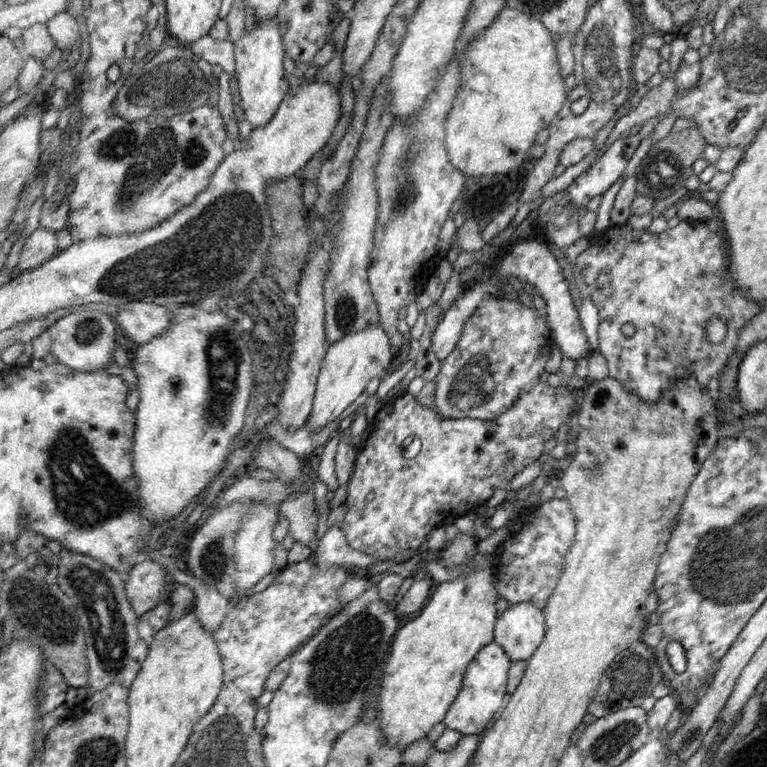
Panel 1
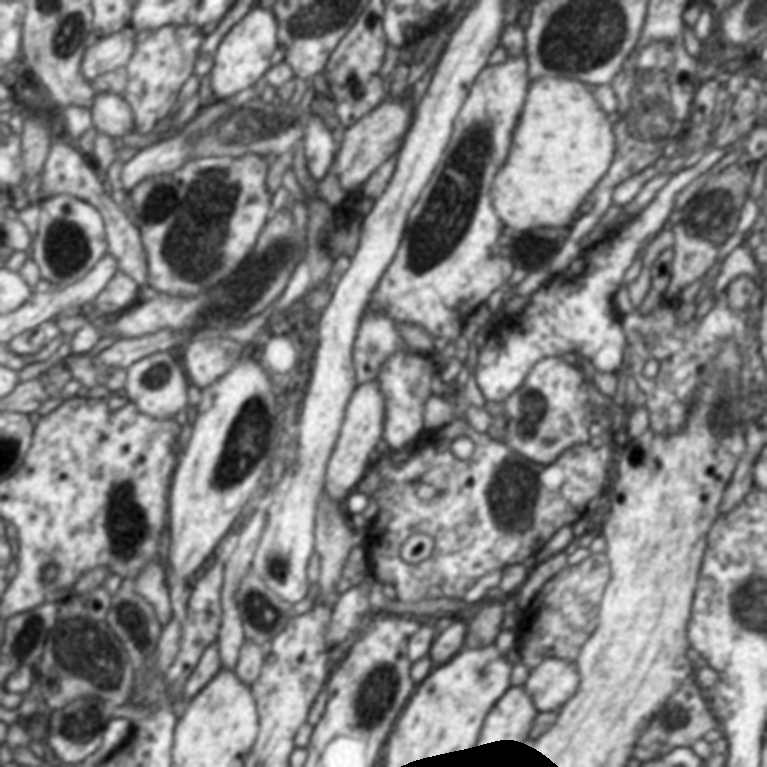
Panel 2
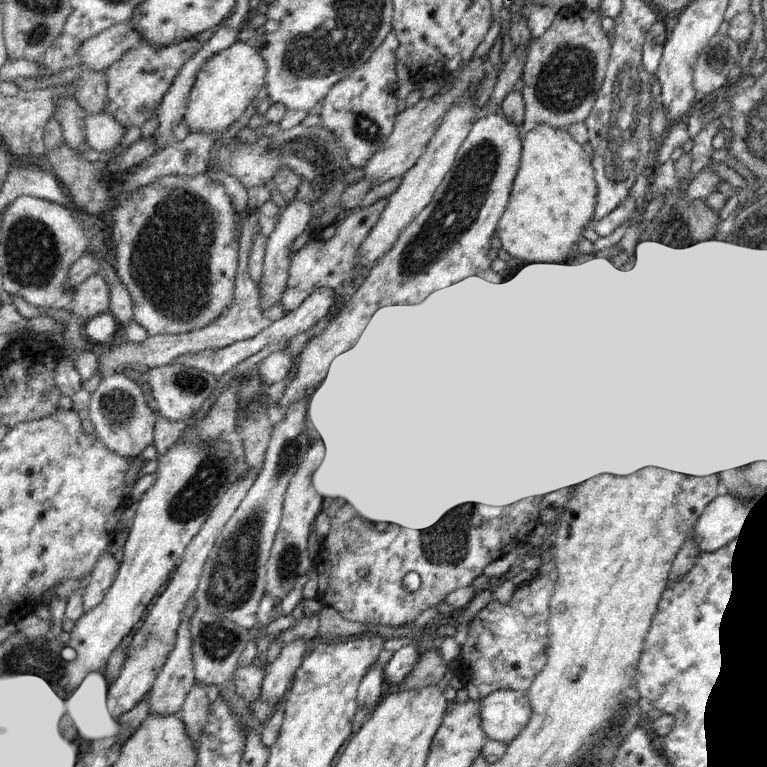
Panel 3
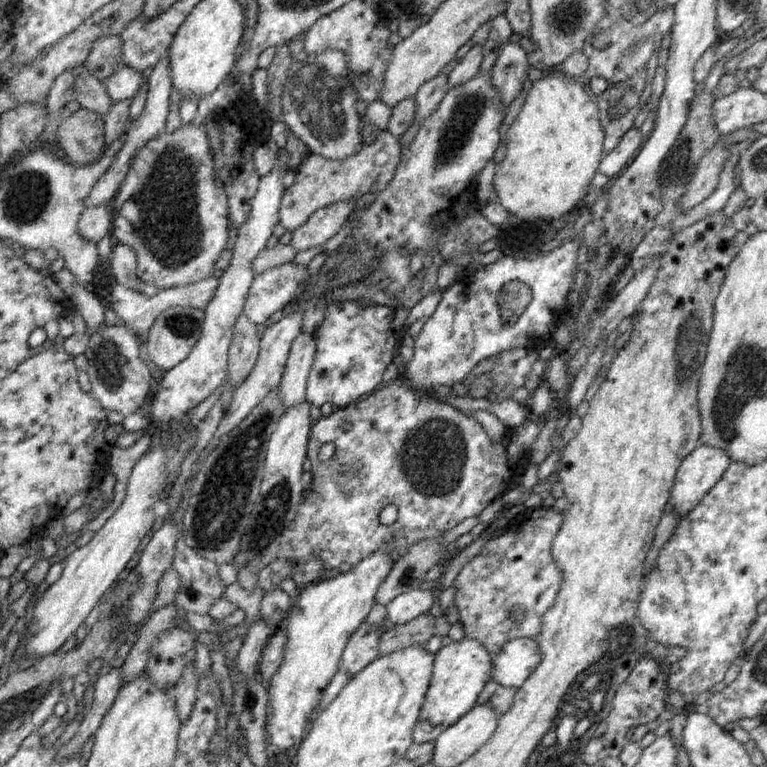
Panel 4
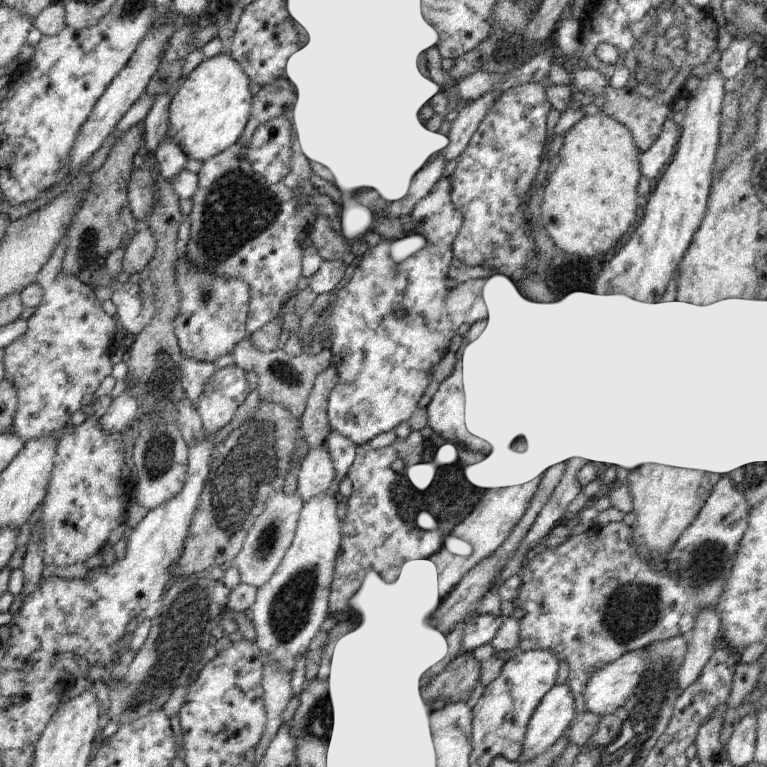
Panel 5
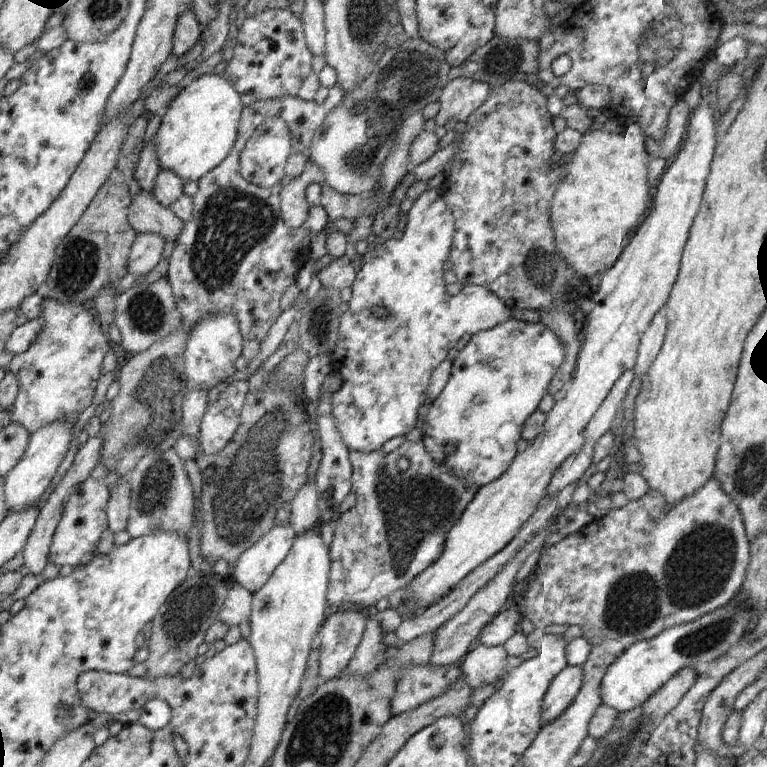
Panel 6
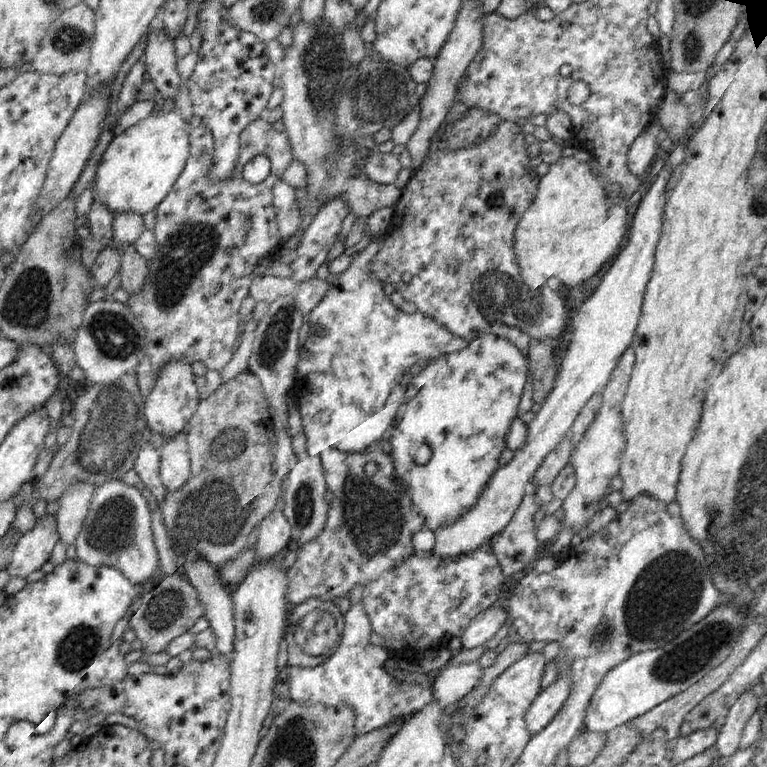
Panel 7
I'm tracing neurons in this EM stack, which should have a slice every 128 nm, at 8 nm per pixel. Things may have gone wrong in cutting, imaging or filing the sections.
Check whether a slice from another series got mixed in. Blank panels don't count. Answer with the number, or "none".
none

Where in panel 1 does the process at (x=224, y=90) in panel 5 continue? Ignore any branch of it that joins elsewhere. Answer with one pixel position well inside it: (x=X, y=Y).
(x=193, y=4)

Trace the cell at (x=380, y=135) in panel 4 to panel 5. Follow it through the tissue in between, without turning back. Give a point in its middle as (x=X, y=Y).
(x=375, y=201)

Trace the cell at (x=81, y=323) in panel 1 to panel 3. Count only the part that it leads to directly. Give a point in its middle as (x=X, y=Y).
(x=122, y=421)

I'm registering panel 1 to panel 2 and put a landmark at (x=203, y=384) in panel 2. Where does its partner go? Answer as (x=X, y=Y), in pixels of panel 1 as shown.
(x=144, y=354)

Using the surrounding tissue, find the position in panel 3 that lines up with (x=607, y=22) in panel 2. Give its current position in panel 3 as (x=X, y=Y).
(x=584, y=66)

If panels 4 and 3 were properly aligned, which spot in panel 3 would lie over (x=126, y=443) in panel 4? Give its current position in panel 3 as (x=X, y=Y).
(x=130, y=505)

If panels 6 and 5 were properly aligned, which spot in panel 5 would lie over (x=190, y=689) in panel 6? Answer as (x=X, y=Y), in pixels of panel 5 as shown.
(x=192, y=679)

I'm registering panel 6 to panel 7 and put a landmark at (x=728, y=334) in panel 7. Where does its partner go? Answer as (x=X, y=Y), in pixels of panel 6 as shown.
(x=758, y=309)

